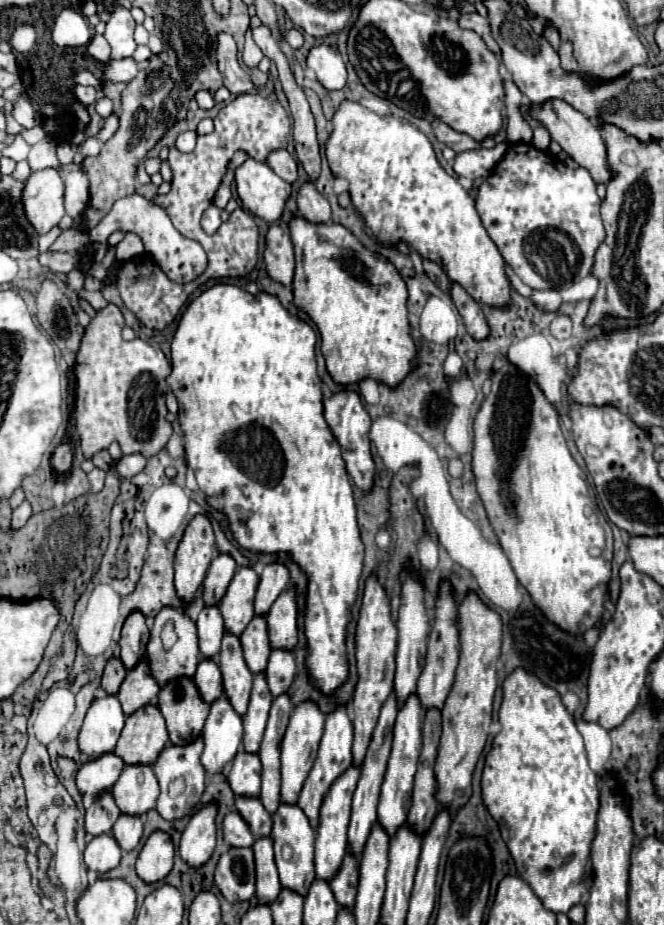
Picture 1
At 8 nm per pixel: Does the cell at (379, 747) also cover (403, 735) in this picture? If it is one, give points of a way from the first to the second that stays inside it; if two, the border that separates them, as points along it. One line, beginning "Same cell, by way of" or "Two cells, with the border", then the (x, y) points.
Two cells, with the border (377, 821), (377, 809), (382, 782), (384, 781), (392, 749), (392, 730), (394, 729), (400, 706)

